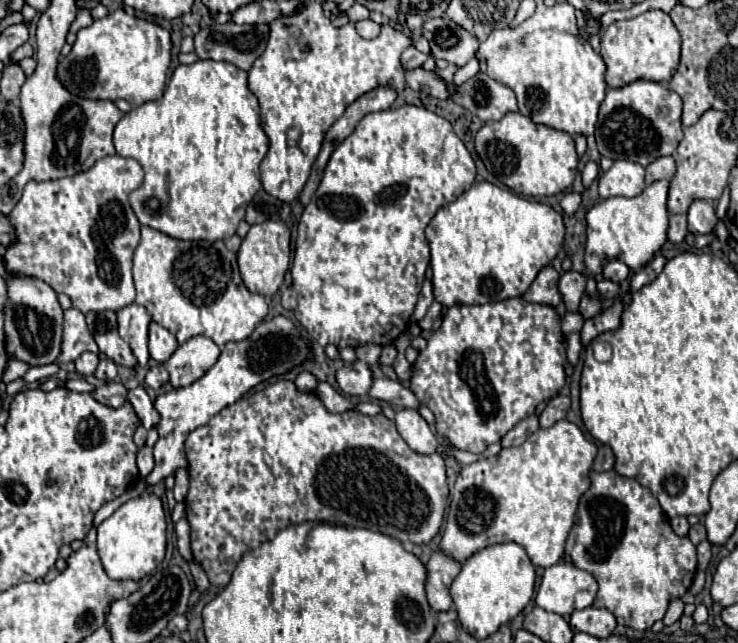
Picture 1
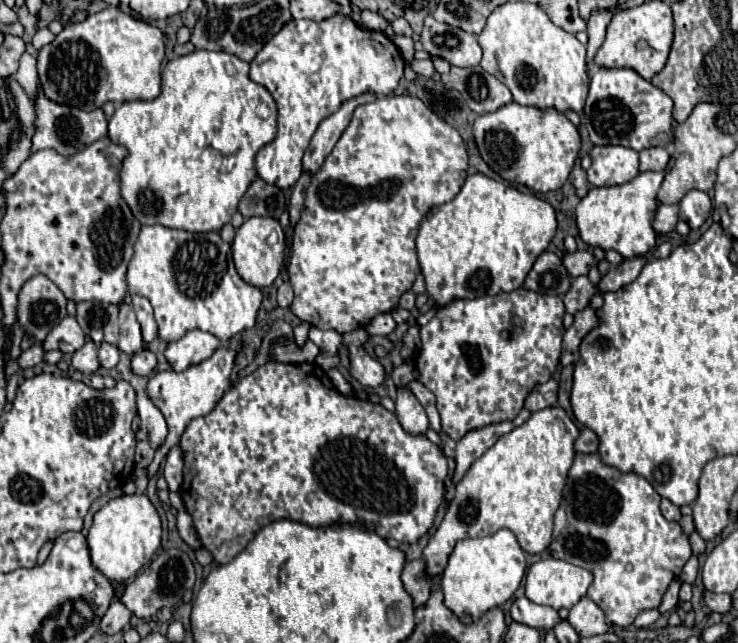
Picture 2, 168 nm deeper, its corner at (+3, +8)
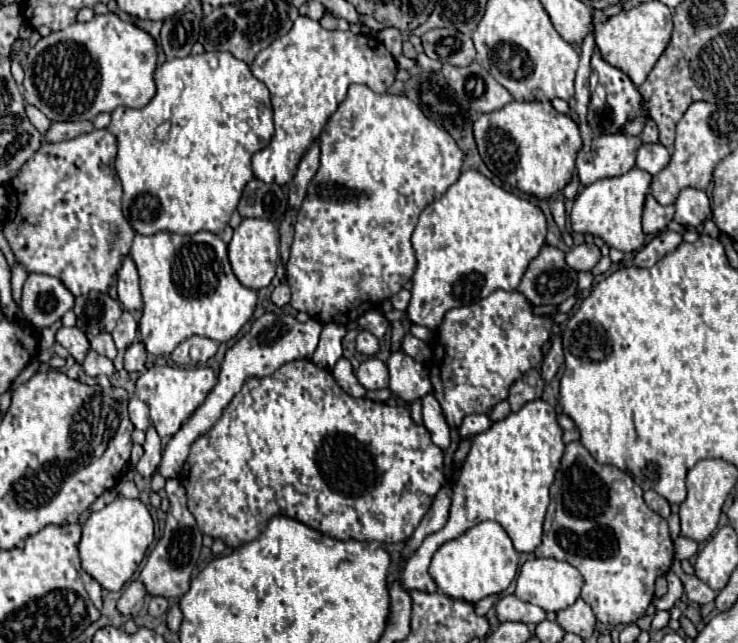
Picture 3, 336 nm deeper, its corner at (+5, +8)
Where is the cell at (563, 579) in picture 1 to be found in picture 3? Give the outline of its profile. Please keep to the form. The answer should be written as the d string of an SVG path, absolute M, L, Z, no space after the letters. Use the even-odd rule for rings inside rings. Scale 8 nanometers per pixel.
M536 558L536 560L528 560L522 566L516 582L516 596L524 602L544 608L546 612L558 612L562 608L572 606L578 600L582 584L584 584L582 574L568 562L554 560L554 558Z

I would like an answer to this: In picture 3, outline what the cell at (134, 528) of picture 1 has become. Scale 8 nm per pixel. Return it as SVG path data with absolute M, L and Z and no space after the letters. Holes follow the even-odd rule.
M116 498L102 510L92 512L86 526L82 528L82 540L78 544L82 568L100 582L102 588L116 592L120 590L136 572L138 564L144 560L148 546L154 540L154 522L148 508L136 498Z

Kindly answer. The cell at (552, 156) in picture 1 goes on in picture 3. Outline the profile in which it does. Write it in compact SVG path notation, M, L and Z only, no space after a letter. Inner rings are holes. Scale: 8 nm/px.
M512 100L500 110L480 114L474 122L474 138L478 152L492 174L496 174L502 182L542 200L554 196L570 182L576 154L582 148L576 122L570 116L556 112L550 102Z

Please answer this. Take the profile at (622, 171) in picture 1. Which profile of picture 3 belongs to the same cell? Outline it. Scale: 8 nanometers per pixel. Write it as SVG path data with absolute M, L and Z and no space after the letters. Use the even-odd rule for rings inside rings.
M596 136L580 152L576 160L578 178L584 186L602 180L622 176L634 168L636 152L640 148L638 136Z

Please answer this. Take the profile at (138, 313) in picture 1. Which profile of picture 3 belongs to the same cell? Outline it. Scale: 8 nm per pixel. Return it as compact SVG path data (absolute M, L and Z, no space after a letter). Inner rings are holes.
M122 312L114 332L112 332L112 338L116 342L116 348L118 350L126 350L134 340L136 340L136 332L138 332L138 322L134 320L134 316L130 312Z

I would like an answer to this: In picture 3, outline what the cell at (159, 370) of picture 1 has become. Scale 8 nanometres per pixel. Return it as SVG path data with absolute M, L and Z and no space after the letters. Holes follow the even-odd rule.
M134 342L124 356L124 368L128 372L144 372L146 370L146 348L142 342Z

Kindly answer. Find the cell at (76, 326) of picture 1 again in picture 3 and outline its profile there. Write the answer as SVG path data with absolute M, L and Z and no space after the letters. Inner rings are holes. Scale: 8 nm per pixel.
M62 326L56 332L56 342L62 344L76 358L76 362L82 362L86 352L88 352L88 348L90 348L90 342L88 342L86 334L76 326L74 328L64 328Z

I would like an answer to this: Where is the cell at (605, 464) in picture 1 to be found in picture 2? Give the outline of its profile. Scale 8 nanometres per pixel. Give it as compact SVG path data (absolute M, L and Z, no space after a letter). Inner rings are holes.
M582 428L580 430L580 436L574 442L574 450L576 452L582 452L582 454L596 452L598 450L598 438L596 438L596 434L590 428Z

